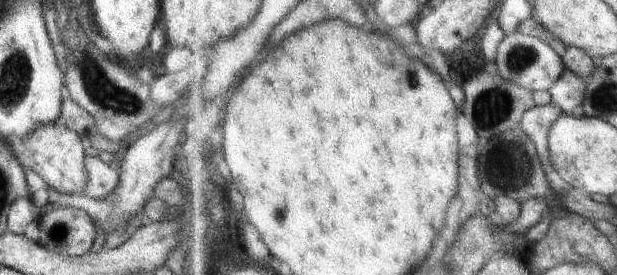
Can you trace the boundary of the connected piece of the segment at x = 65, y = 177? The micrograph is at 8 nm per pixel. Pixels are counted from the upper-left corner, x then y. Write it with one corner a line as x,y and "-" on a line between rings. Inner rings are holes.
45,123
45,125
37,125
33,133
23,137
20,143
27,151
32,152
26,165
35,171
51,189
63,195
84,193
87,187
87,171
83,165
85,147
75,131
67,126
57,127
55,123

